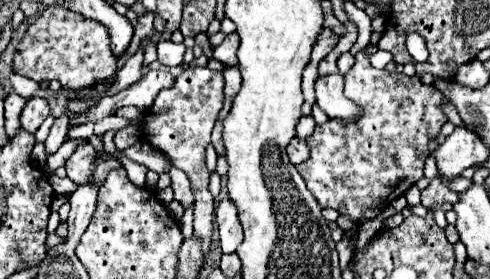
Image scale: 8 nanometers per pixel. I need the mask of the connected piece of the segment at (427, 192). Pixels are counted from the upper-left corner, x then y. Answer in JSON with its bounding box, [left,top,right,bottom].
[422,177,458,211]

